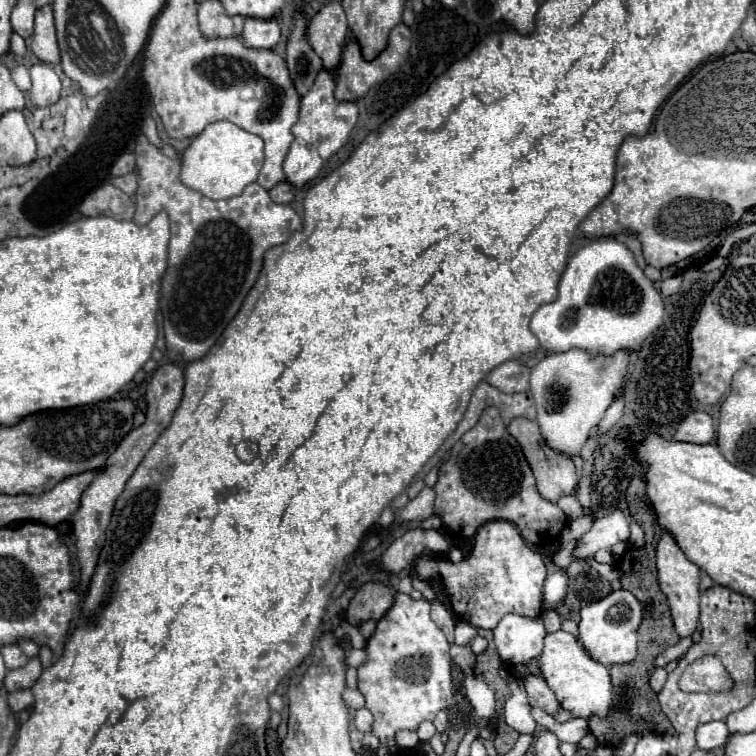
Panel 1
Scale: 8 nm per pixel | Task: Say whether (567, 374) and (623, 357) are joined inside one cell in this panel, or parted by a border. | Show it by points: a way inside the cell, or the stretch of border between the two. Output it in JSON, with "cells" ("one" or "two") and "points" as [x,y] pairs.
{"cells":"one","points":[[579,379]]}

